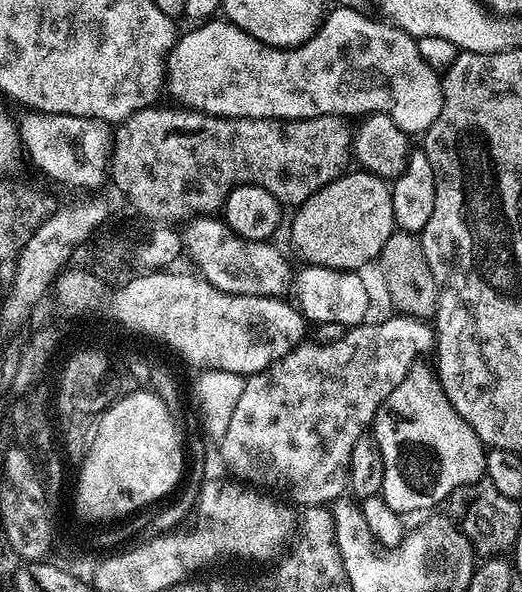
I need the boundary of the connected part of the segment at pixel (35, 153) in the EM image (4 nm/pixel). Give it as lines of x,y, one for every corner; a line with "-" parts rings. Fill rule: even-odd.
34,110
24,113
16,123
20,145
45,175
61,184
79,188
75,190
94,190
106,181
113,143
113,132
106,121

